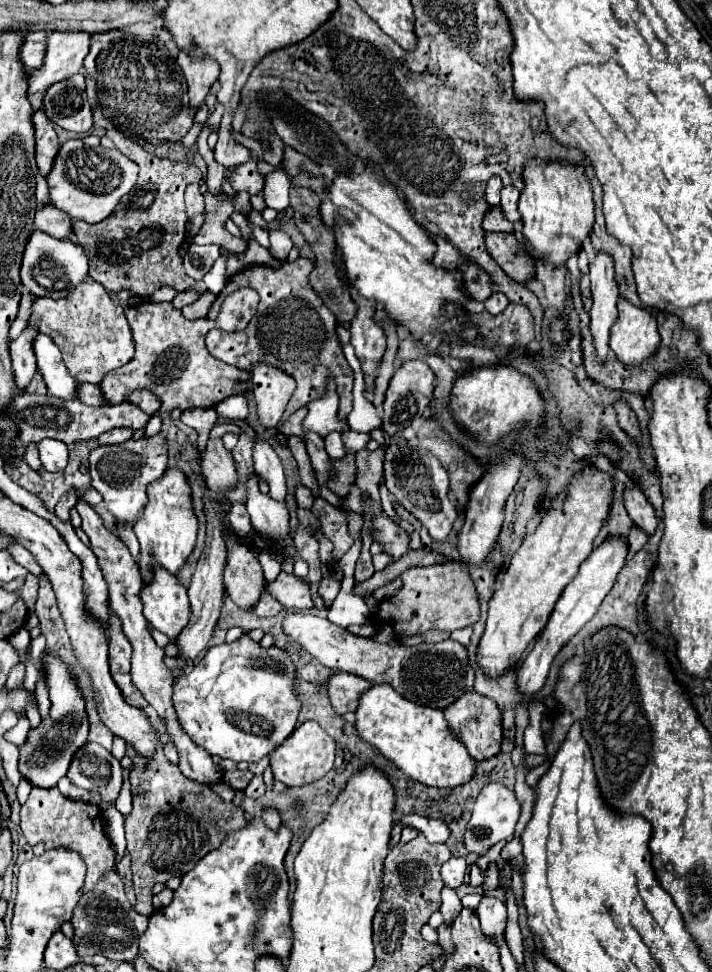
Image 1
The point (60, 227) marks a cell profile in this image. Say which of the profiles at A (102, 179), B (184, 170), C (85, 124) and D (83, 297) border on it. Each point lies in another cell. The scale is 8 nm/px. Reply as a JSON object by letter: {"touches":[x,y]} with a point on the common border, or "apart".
{"A":{"touches":[62,211]},"B":{"touches":[72,231]},"C":"apart","D":"apart"}

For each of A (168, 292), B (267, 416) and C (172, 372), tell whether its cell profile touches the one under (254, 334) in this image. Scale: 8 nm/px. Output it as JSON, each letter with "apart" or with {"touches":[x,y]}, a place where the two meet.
{"A":"apart","B":{"touches":[284,372]},"C":{"touches":[228,331]}}

